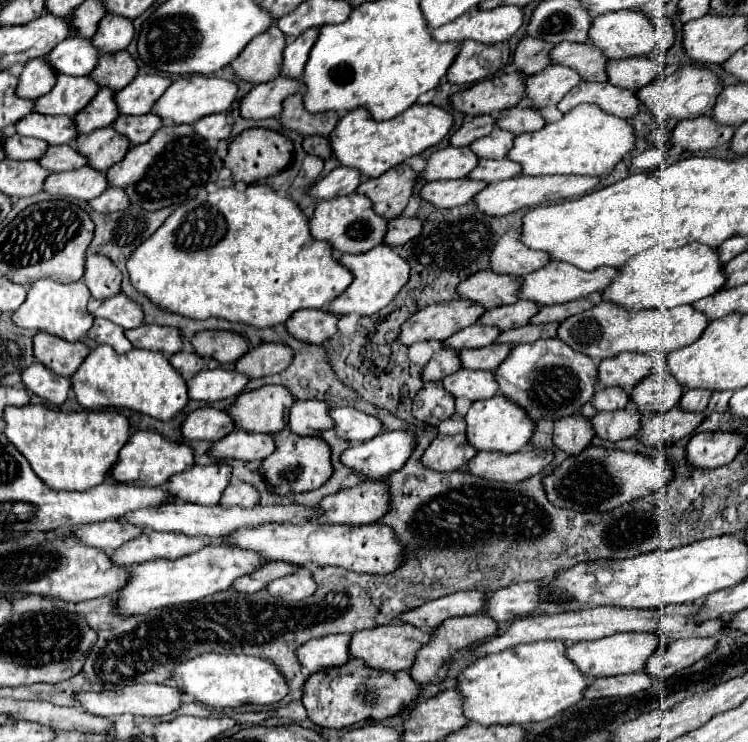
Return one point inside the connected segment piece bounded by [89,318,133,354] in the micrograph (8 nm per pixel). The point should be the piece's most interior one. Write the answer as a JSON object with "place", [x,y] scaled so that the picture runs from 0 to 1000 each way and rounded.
{"place":[138,446]}

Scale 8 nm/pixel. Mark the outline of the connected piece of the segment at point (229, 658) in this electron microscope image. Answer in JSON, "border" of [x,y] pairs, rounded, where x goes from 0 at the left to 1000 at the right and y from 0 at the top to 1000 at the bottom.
{"border":[[[269,881],[255,889],[247,889],[245,895],[234,898],[234,906],[229,908],[229,922],[239,927],[243,935],[245,950],[231,960],[229,965],[261,965],[261,968],[281,968],[274,964],[275,956],[295,957],[295,954],[317,954],[329,949],[368,949],[384,935],[384,922],[378,916],[378,908],[357,889],[341,887],[341,884],[320,884],[320,881]]]}

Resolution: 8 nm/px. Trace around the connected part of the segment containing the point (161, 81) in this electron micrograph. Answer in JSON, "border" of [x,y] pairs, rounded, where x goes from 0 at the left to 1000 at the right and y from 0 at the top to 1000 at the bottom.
{"border":[[[183,100],[175,113],[154,127],[159,151],[189,156],[199,154],[207,143],[207,135],[218,129],[218,124],[229,116],[229,105],[218,100]]]}

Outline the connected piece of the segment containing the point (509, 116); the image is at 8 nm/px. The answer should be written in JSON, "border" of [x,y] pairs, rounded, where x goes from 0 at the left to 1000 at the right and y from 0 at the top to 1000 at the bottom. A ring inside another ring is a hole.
{"border":[[[691,140],[664,154],[664,170],[694,183],[699,178],[715,178],[718,173],[726,173],[729,159],[723,156],[721,148],[705,146],[705,140]]]}

